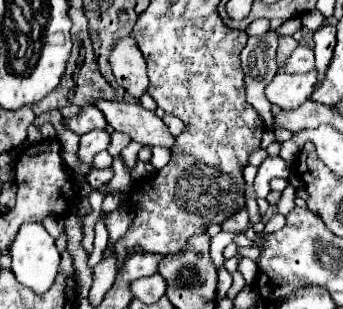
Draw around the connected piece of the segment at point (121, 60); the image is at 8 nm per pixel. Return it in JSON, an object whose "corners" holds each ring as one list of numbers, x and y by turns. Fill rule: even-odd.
{"corners":[[126,37,112,47,110,65,116,77,116,83,122,89,126,89,126,93,130,93,136,99,140,99,146,93,148,89,146,63,144,63,144,57,140,55,140,49,136,47,134,37]]}

